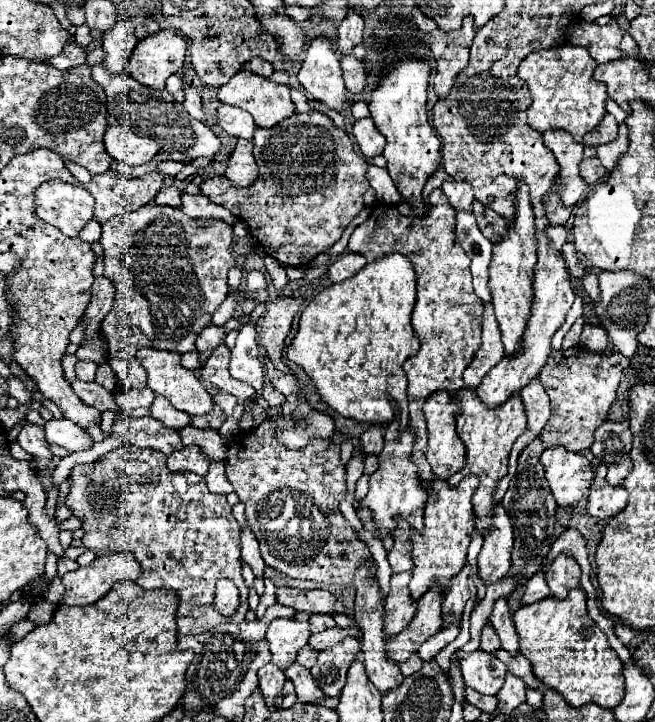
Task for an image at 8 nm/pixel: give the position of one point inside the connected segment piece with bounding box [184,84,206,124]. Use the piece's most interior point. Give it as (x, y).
(193, 105)

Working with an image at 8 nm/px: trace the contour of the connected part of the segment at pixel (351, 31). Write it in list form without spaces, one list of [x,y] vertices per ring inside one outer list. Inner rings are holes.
[[[350,8],[346,20],[338,28],[338,50],[352,54],[352,48],[362,42],[362,30],[364,30],[364,16],[360,16],[360,10]]]

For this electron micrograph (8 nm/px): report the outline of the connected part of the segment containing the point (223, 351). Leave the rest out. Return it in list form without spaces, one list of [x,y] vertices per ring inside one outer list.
[[[220,342],[214,348],[214,352],[210,354],[210,358],[206,360],[206,364],[200,368],[200,374],[202,374],[204,382],[214,384],[216,388],[220,388],[240,400],[254,398],[256,390],[248,382],[232,378],[228,368],[230,368],[230,348],[224,342]]]

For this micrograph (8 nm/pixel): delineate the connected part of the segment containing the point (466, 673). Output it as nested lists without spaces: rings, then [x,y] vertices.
[[[484,650],[470,652],[460,660],[460,666],[466,686],[474,688],[480,694],[496,694],[502,688],[504,676],[508,672],[502,660]]]

